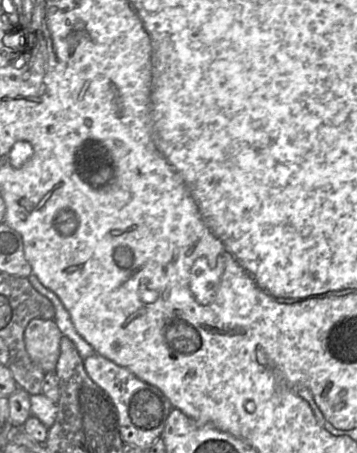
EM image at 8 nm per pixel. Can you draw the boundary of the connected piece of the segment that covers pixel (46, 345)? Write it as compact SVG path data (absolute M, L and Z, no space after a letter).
M32 319L24 331L24 343L31 361L45 374L54 372L63 334L54 320Z

